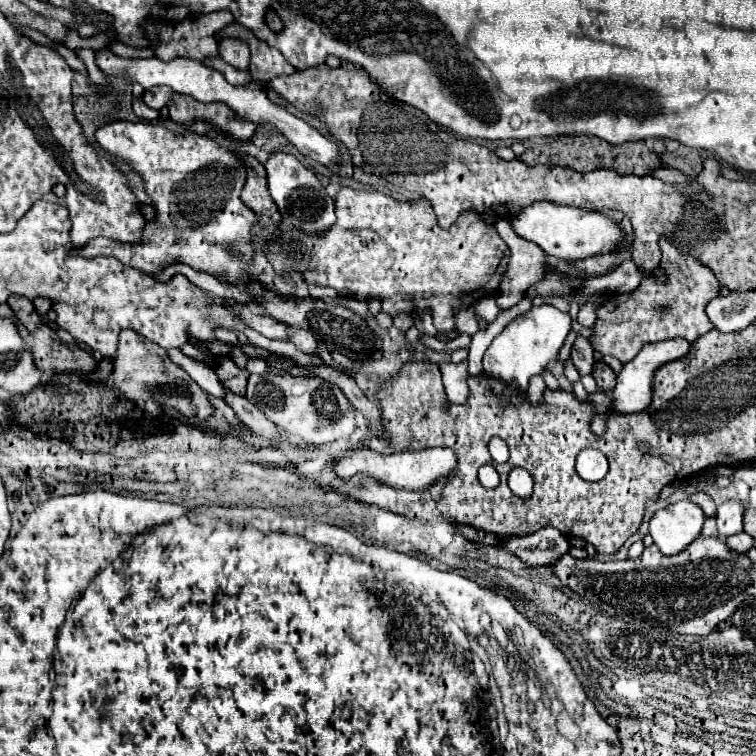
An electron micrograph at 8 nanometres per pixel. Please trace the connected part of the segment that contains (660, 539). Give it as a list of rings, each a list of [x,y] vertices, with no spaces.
[[[691,501],[673,503],[651,517],[649,535],[663,555],[681,553],[691,541],[701,535],[705,513]]]

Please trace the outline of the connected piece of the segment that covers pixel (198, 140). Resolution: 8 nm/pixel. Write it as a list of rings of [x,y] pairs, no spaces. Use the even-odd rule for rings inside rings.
[[[115,121],[101,127],[95,137],[103,149],[127,159],[141,173],[145,191],[155,201],[157,221],[149,223],[143,243],[139,245],[98,237],[71,251],[73,255],[111,256],[145,273],[159,273],[169,263],[181,261],[193,269],[215,275],[221,281],[241,283],[241,279],[253,279],[253,275],[245,271],[251,265],[249,239],[253,213],[239,199],[247,169],[233,151],[225,149],[213,137],[171,131],[161,123]],[[197,231],[205,239],[197,239]]]

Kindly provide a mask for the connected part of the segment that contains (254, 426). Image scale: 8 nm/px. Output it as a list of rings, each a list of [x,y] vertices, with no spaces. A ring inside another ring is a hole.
[[[225,389],[225,397],[223,399],[235,411],[235,415],[239,417],[239,421],[245,423],[257,435],[261,435],[261,437],[265,437],[269,441],[275,441],[281,435],[279,429],[265,417],[265,413],[261,413],[247,397],[235,395],[233,391]]]

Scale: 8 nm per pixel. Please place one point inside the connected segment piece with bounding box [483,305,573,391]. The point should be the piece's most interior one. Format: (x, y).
(523, 349)

